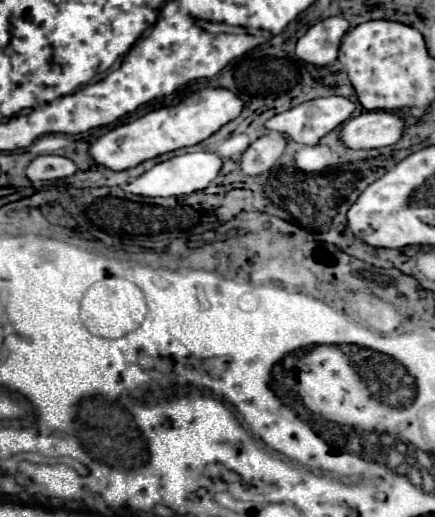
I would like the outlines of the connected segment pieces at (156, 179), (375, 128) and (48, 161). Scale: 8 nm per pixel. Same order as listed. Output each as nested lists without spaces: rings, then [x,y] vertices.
[[[193,152],[193,154],[183,154],[183,156],[173,156],[161,164],[155,164],[151,170],[143,172],[137,178],[131,178],[125,184],[125,192],[133,196],[143,196],[143,198],[167,198],[167,196],[181,196],[181,194],[191,194],[197,190],[207,188],[207,184],[219,174],[221,170],[221,158],[211,152]]]
[[[363,112],[349,118],[339,132],[339,140],[351,150],[383,148],[399,142],[403,134],[403,122],[393,112]]]
[[[37,156],[25,168],[25,178],[31,182],[53,182],[67,176],[73,176],[77,166],[63,156]]]

